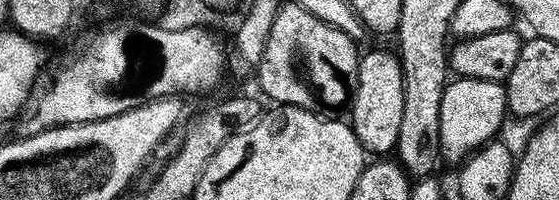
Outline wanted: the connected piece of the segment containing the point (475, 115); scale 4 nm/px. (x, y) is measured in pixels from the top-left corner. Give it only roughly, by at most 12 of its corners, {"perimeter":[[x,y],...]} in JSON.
{"perimeter":[[453,77],[440,157],[459,164],[509,117],[503,82]]}

